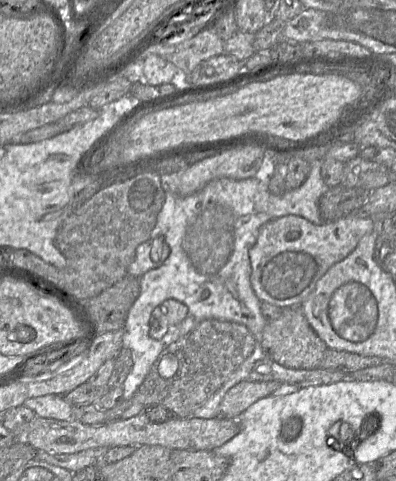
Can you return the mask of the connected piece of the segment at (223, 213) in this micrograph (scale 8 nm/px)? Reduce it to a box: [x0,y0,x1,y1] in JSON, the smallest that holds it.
[120,161,329,419]

